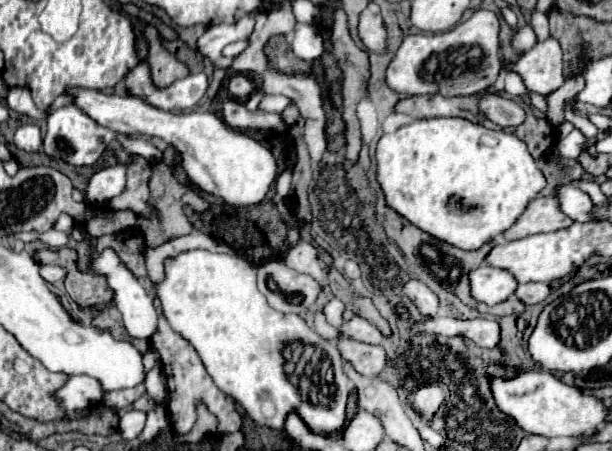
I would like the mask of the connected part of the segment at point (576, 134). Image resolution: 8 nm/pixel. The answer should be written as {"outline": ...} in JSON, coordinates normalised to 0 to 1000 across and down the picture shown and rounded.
{"outline":[[[938,286],[928,304],[915,308],[915,317],[912,317],[912,335],[915,335],[915,344],[918,344],[918,348],[944,353],[944,344],[948,344],[948,335],[951,335],[951,317],[954,317],[954,313],[958,313],[958,304],[954,304],[944,286]]]}

